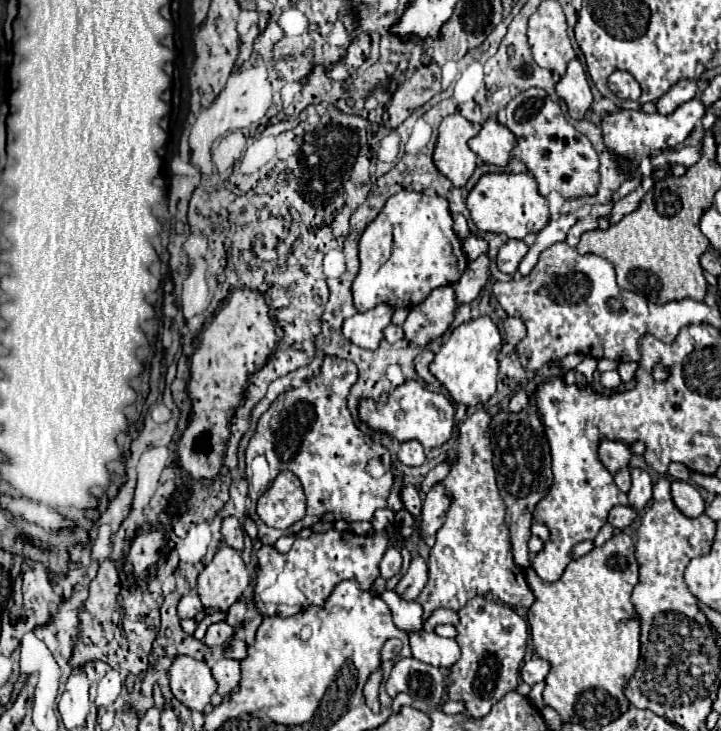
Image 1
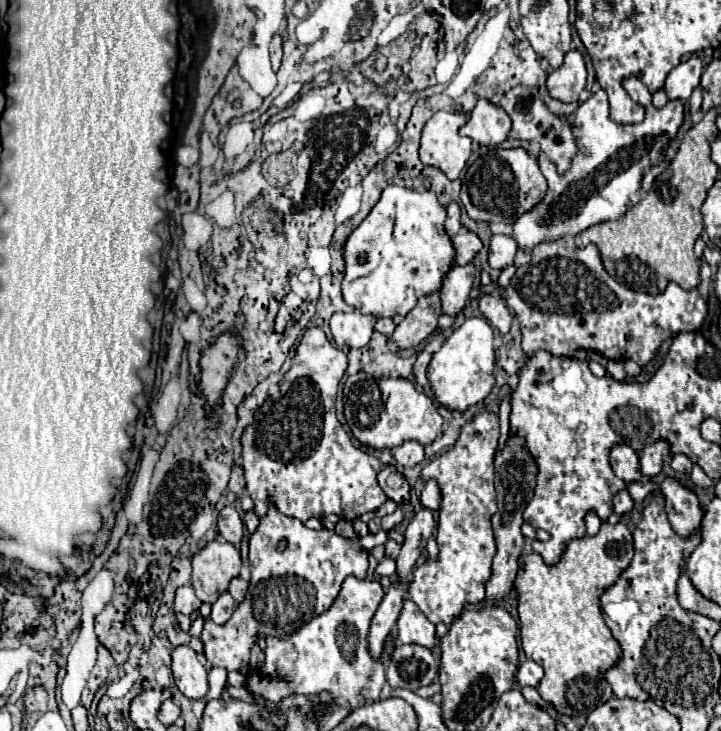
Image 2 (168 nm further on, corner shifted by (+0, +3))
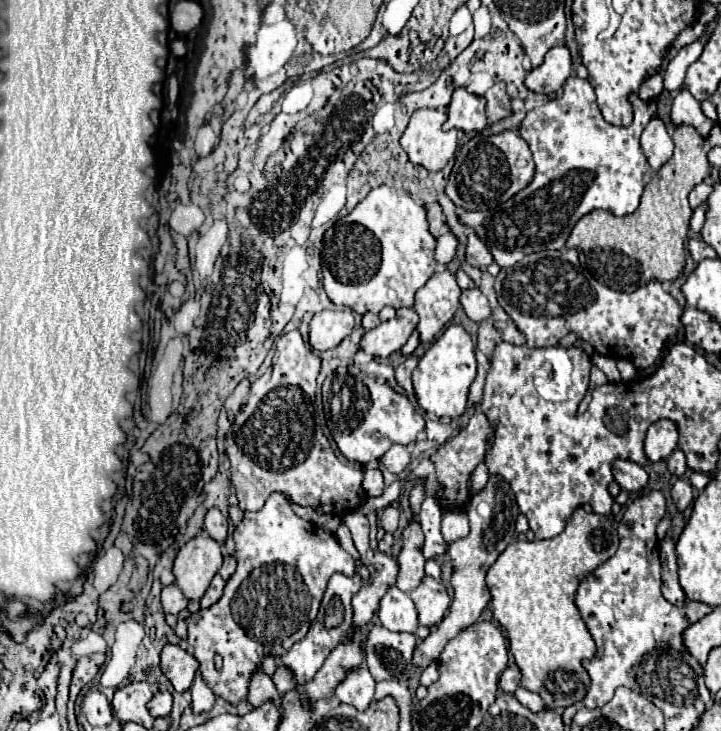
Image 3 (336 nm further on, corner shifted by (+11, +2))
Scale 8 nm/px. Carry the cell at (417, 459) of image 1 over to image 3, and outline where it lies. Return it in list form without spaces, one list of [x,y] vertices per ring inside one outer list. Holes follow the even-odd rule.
[[[396,444],[396,446],[392,446],[392,448],[382,456],[380,462],[382,462],[390,472],[400,474],[400,472],[410,464],[410,452],[408,452],[406,446]]]

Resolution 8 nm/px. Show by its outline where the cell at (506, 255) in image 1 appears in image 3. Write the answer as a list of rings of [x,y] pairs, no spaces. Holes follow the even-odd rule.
[[[468,232],[466,260],[468,260],[468,264],[472,264],[474,268],[482,268],[482,270],[494,262],[490,248],[488,248],[474,232]]]

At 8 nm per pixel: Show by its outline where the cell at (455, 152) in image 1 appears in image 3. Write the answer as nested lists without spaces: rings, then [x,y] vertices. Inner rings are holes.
[[[446,108],[416,110],[412,114],[410,124],[400,138],[400,144],[412,164],[420,164],[430,172],[438,172],[454,158],[458,136],[456,130],[442,130],[446,118]]]

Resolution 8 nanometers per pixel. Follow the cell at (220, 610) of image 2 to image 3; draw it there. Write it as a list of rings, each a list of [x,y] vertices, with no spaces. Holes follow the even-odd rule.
[[[216,574],[214,578],[212,578],[212,584],[210,584],[210,588],[208,588],[208,592],[202,596],[202,600],[200,600],[200,604],[202,604],[202,608],[206,610],[206,608],[210,608],[212,604],[216,604],[218,600],[220,600],[220,596],[222,596],[222,590],[224,590],[224,580],[220,578],[220,574]]]

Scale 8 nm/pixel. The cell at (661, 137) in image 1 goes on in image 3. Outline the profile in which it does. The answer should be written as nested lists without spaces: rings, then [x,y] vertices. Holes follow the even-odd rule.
[[[568,78],[564,88],[556,96],[550,96],[546,104],[526,114],[520,128],[520,136],[528,142],[534,156],[534,180],[528,184],[528,188],[512,196],[512,200],[502,204],[494,214],[490,210],[460,214],[460,220],[474,228],[474,232],[488,244],[500,268],[510,268],[520,262],[526,254],[540,252],[544,248],[564,250],[564,244],[574,224],[594,210],[608,210],[614,216],[626,216],[638,208],[642,190],[652,176],[652,168],[646,164],[644,154],[640,154],[640,134],[646,124],[656,116],[658,102],[644,102],[638,98],[636,92],[630,92],[628,100],[634,108],[634,122],[628,128],[614,128],[602,120],[590,82],[580,78]]]

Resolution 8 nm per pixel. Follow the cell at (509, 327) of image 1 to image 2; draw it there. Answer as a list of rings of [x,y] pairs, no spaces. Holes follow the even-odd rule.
[[[481,295],[479,297],[479,311],[485,315],[485,319],[497,327],[501,331],[501,335],[505,335],[511,327],[513,321],[513,313],[509,311],[509,307],[505,305],[503,299],[493,297],[493,295]]]

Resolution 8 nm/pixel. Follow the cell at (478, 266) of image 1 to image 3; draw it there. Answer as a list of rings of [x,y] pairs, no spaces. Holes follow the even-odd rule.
[[[438,270],[430,276],[430,280],[416,292],[414,310],[420,316],[418,332],[422,342],[434,340],[448,322],[452,322],[456,310],[460,308],[462,290],[456,284],[452,272]]]

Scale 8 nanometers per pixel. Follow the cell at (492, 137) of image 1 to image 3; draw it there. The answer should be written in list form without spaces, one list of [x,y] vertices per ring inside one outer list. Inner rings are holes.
[[[456,88],[448,106],[448,120],[444,124],[444,130],[458,128],[462,132],[482,132],[488,128],[484,110],[486,100],[482,96],[474,96],[464,88]]]

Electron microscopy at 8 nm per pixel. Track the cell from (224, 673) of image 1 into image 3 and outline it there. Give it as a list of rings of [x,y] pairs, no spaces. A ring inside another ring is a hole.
[[[196,674],[190,692],[192,692],[192,710],[194,710],[196,714],[200,714],[200,712],[210,712],[210,710],[212,710],[216,696],[214,696],[214,692],[210,690],[210,686],[204,682],[204,678],[202,678],[200,674]]]

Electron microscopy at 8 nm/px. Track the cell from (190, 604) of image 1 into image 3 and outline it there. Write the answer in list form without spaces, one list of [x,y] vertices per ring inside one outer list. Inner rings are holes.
[[[170,584],[162,592],[162,606],[164,606],[164,612],[170,612],[176,616],[180,610],[184,610],[188,606],[188,598],[180,592],[180,588],[176,584]]]

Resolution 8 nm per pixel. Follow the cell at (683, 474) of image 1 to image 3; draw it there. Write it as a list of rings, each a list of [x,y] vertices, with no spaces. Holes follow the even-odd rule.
[[[674,450],[668,458],[668,470],[674,474],[674,476],[684,476],[688,466],[686,466],[686,456],[680,452],[680,450]]]

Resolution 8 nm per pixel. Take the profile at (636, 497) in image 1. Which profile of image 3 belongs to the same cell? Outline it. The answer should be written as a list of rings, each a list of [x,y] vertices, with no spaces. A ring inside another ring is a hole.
[[[658,420],[648,428],[648,434],[644,440],[646,458],[650,462],[666,460],[676,450],[676,444],[678,444],[676,424],[672,424],[670,420]]]

